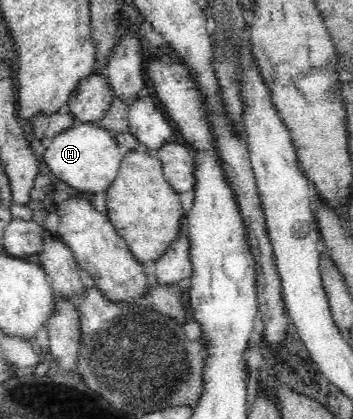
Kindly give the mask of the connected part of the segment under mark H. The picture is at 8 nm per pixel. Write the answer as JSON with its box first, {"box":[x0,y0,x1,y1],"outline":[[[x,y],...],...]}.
{"box":[43,119,126,197],"outline":[[[78,119],[70,128],[47,141],[43,159],[55,178],[80,194],[93,197],[106,192],[107,186],[118,175],[126,152],[126,148],[114,142],[113,134],[100,128],[97,122],[82,122]]]}

